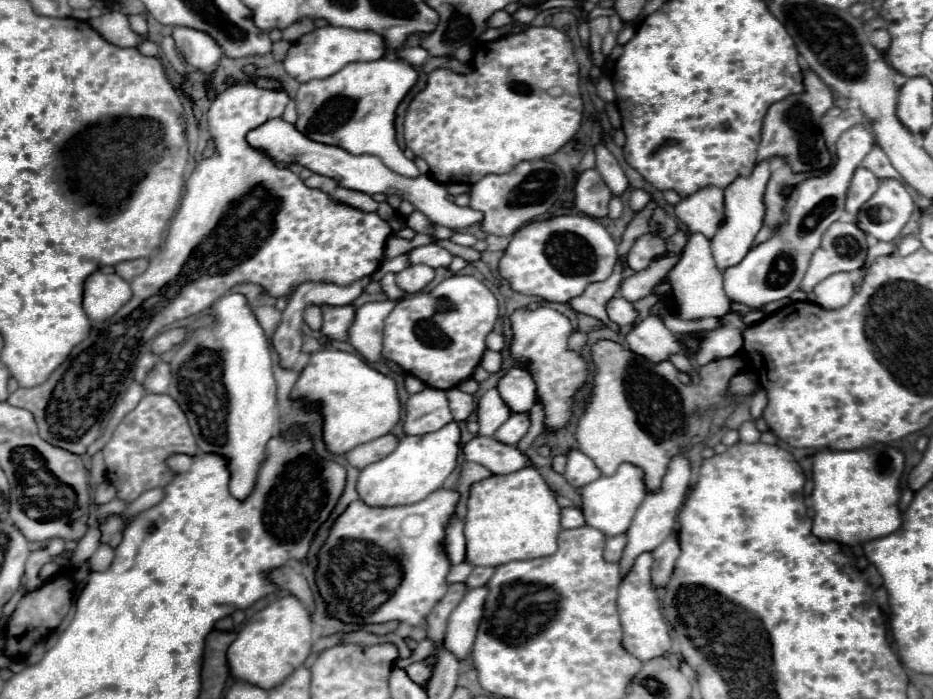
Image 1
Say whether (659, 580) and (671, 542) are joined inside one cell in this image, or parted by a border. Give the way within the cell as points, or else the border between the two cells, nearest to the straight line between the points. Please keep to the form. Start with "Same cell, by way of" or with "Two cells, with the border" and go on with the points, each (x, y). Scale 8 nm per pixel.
Same cell, by way of (667, 561)

